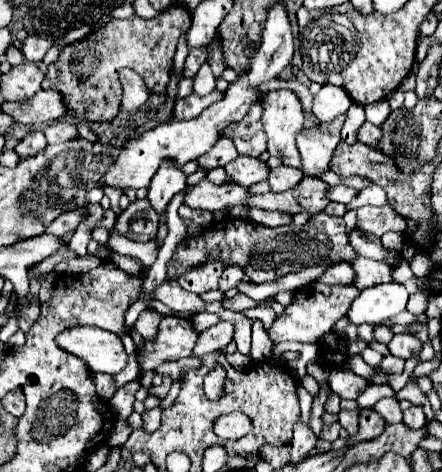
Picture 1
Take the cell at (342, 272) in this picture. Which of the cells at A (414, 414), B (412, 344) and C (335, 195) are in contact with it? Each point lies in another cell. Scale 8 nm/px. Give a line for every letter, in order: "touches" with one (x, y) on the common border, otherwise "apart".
A: apart
B: apart
C: apart

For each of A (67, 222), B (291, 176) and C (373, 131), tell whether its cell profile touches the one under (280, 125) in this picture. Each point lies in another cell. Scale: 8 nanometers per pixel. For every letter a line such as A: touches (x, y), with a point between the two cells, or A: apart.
A: apart
B: touches (291, 165)
C: apart

